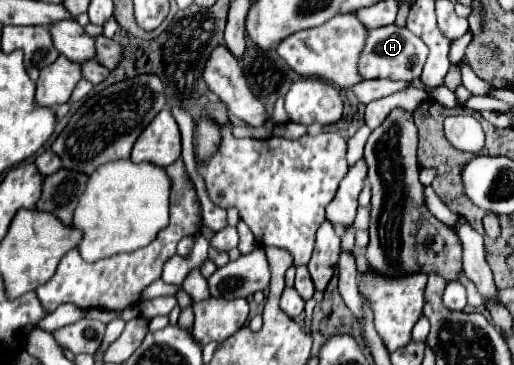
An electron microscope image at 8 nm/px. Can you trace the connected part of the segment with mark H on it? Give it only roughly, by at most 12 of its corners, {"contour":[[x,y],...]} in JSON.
{"contour":[[407,27],[371,29],[363,79],[421,77],[427,45]]}

